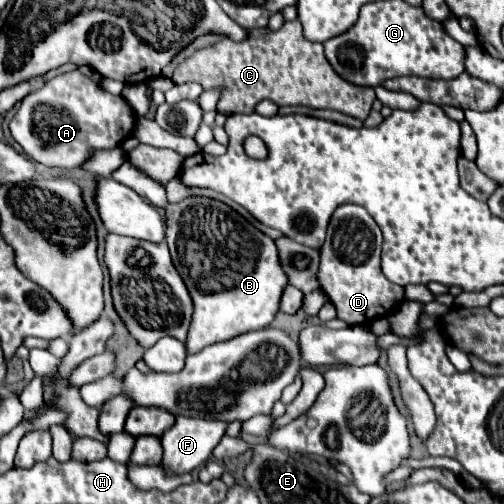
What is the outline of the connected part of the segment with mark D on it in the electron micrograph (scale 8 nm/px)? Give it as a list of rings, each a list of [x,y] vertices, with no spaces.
[[[342,204],[332,214],[328,224],[326,242],[322,244],[320,260],[320,288],[338,310],[338,318],[350,326],[372,324],[374,320],[390,314],[394,306],[404,300],[404,288],[386,280],[380,270],[382,232],[374,218],[358,204]]]

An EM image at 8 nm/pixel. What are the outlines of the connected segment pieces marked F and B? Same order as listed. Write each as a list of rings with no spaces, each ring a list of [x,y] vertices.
[[[178,416],[176,424],[162,436],[162,464],[174,474],[192,472],[212,456],[212,450],[224,436],[226,428],[228,424],[222,420],[196,420]]]
[[[126,160],[112,178],[132,188],[150,204],[166,210],[166,244],[194,300],[194,318],[186,340],[190,354],[210,344],[270,326],[280,308],[280,296],[288,286],[288,276],[284,276],[280,268],[278,248],[272,238],[214,198],[188,196],[182,202],[170,204],[166,200],[166,188],[150,176],[144,176],[130,160]]]

